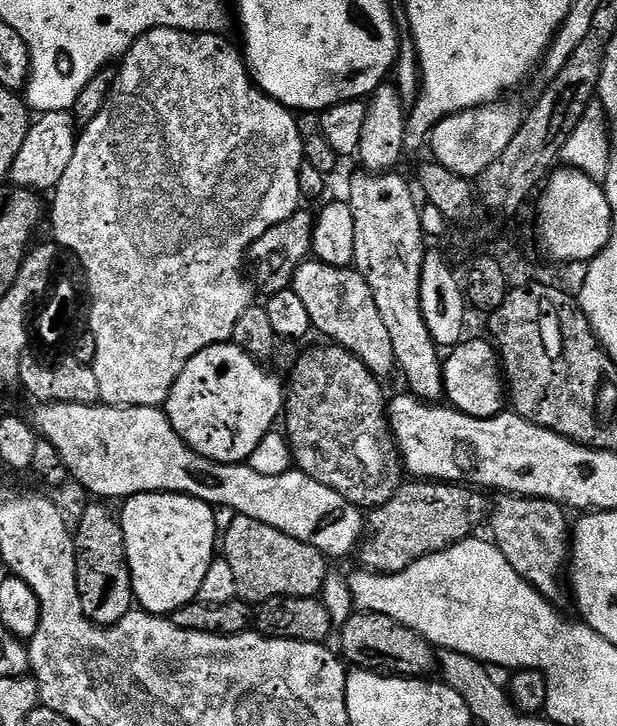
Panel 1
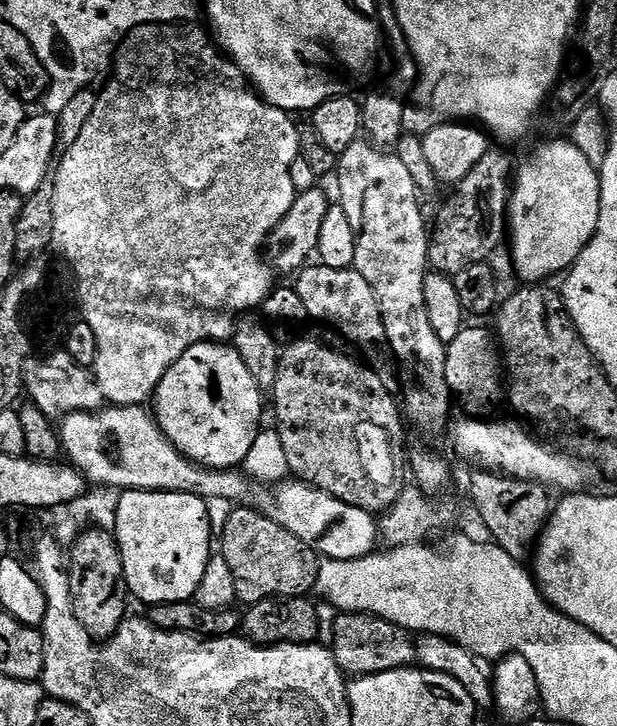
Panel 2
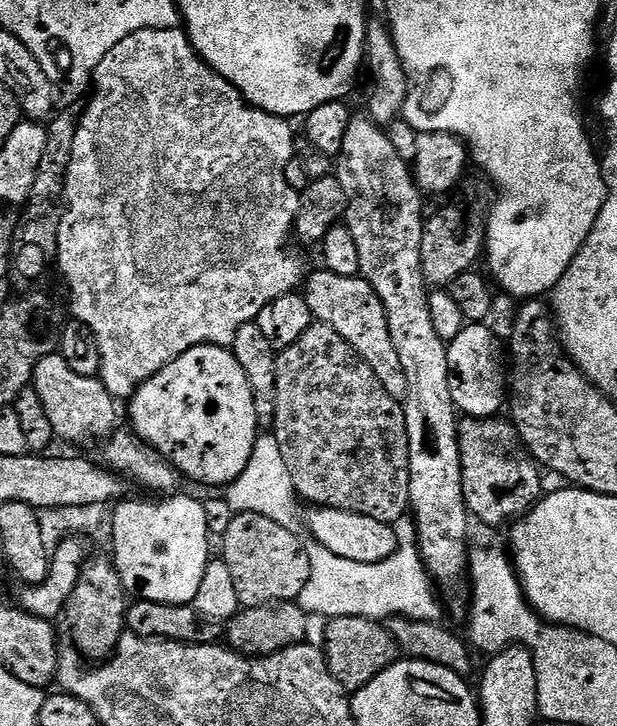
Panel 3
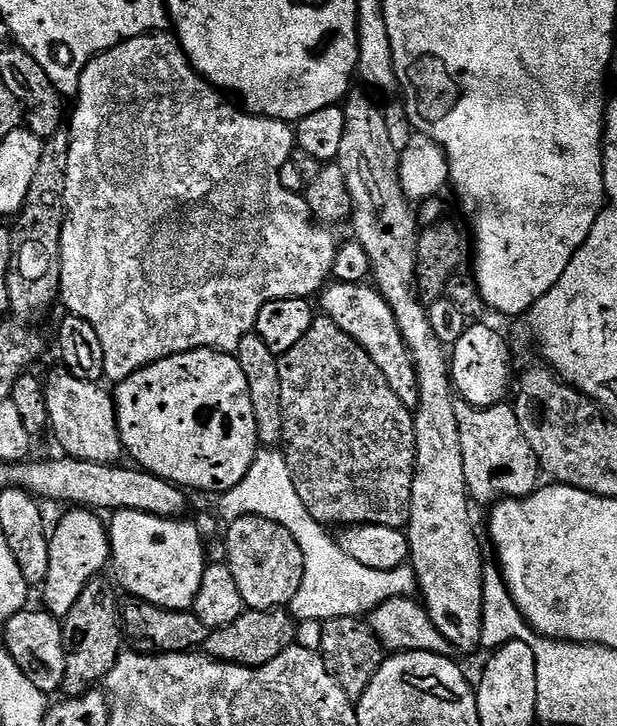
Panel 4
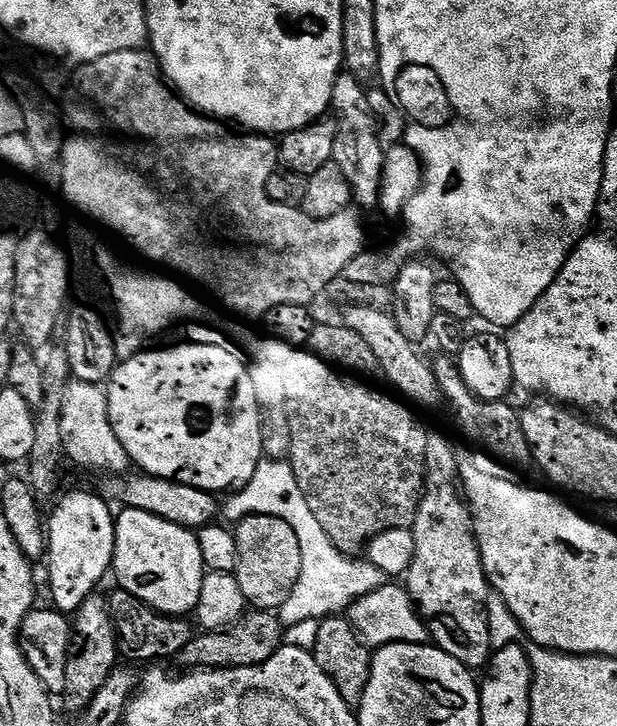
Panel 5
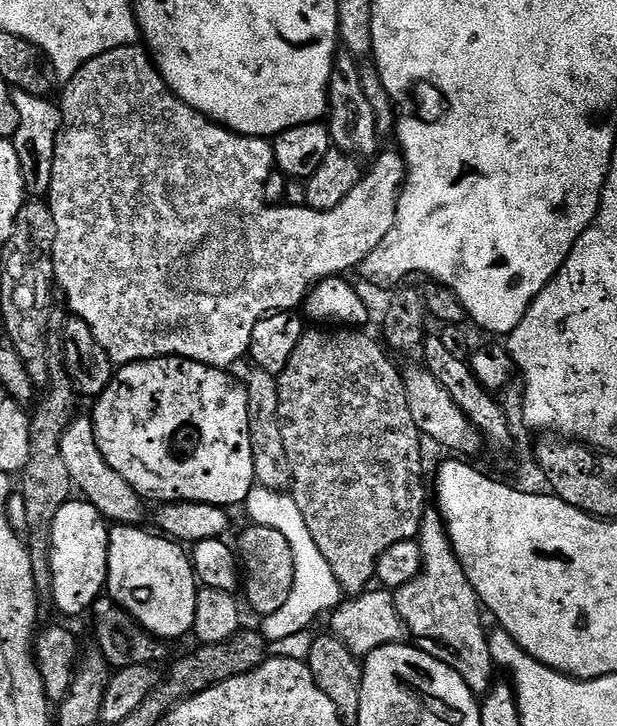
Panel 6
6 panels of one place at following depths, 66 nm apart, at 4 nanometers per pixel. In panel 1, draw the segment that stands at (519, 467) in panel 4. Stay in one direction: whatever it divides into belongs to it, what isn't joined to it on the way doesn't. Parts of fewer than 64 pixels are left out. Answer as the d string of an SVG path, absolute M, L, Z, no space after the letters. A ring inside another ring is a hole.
M504 494L499 497L500 501L496 504L496 509L491 509L490 524L492 520L492 533L490 539L498 550L502 550L502 558L518 570L518 574L527 582L530 587L536 589L545 600L556 602L566 588L560 585L560 567L566 564L566 553L570 548L570 520L566 515L565 509L553 502L553 500L543 500L537 496L514 496Z

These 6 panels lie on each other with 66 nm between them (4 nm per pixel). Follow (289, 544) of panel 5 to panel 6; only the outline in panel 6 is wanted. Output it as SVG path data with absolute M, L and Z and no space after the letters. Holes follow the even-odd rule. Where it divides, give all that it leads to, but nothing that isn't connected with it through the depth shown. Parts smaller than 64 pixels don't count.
M252 524L240 536L238 544L238 563L242 569L243 599L257 612L260 618L274 614L274 610L282 610L286 606L286 598L290 598L290 590L294 590L294 554L290 550L290 542L278 530L267 528L261 524Z

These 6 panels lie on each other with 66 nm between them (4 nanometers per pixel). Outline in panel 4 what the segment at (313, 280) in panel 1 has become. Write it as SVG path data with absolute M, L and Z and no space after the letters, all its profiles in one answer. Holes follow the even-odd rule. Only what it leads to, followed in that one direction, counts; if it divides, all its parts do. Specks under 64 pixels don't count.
M332 282L323 289L319 300L321 306L324 307L323 315L327 319L333 320L343 332L350 334L350 338L354 338L354 342L358 342L358 346L362 346L362 350L366 350L366 354L370 354L374 366L378 366L378 370L382 370L386 382L390 382L390 390L394 390L394 394L398 394L398 398L402 398L402 402L407 408L415 409L420 402L416 367L404 344L402 334L398 330L394 310L390 310L390 306L384 301L382 294L377 292L375 287L364 282L359 284Z

